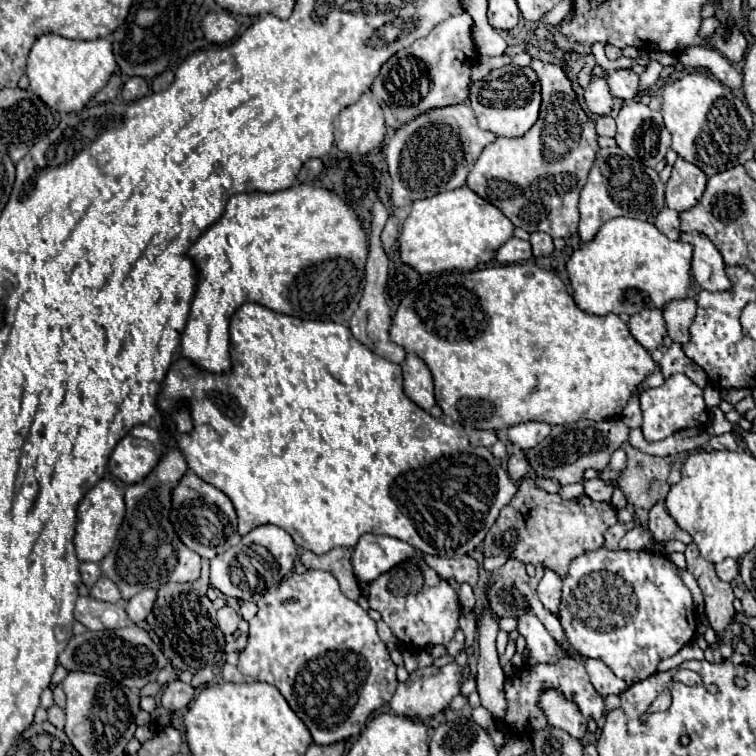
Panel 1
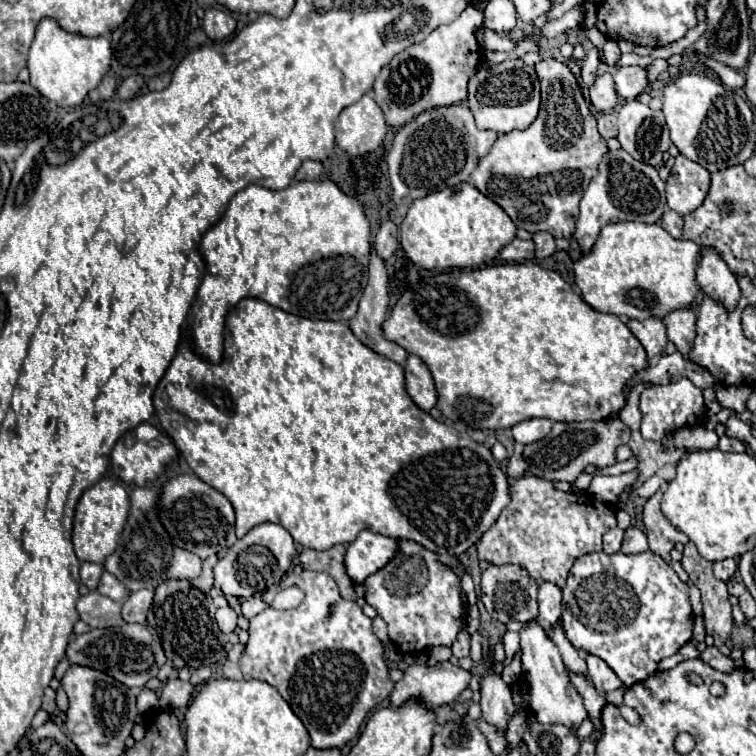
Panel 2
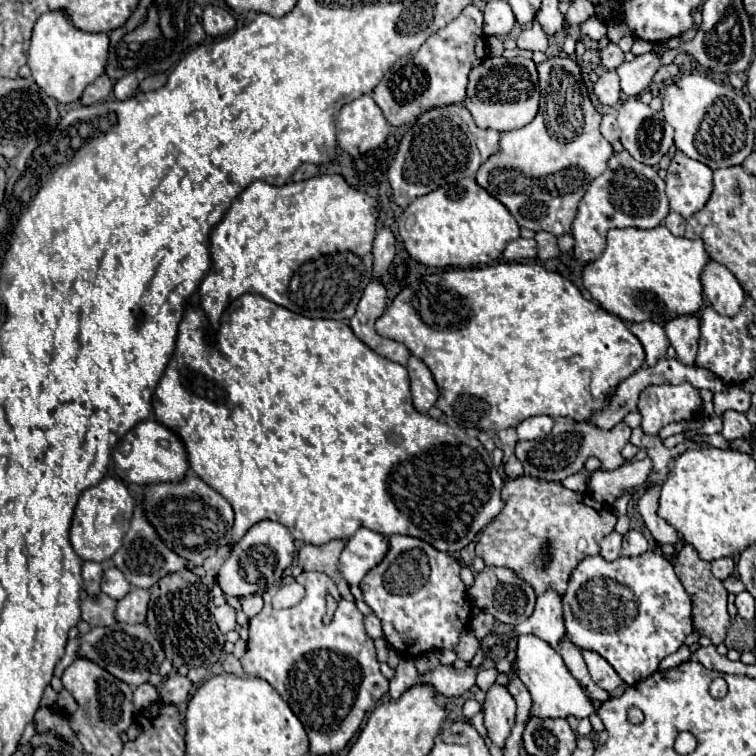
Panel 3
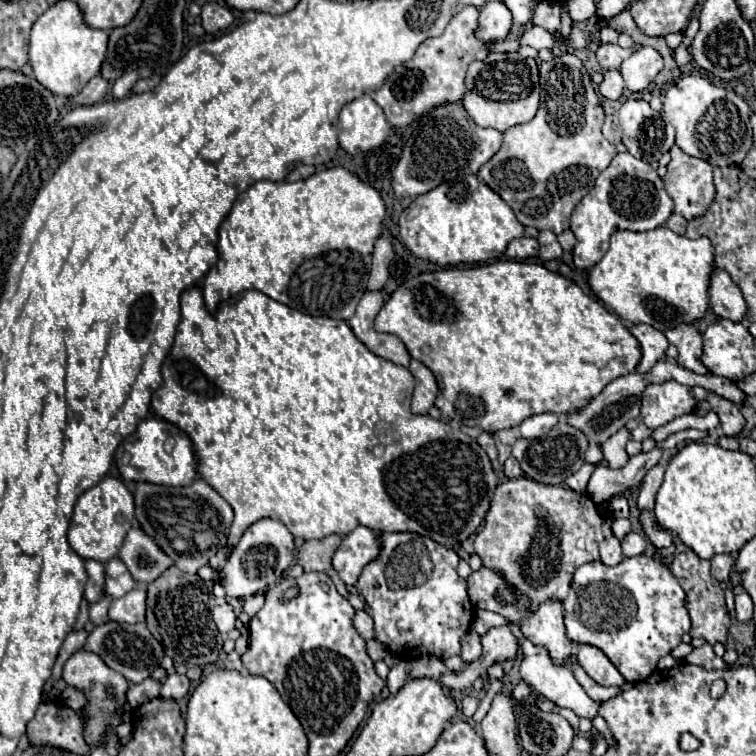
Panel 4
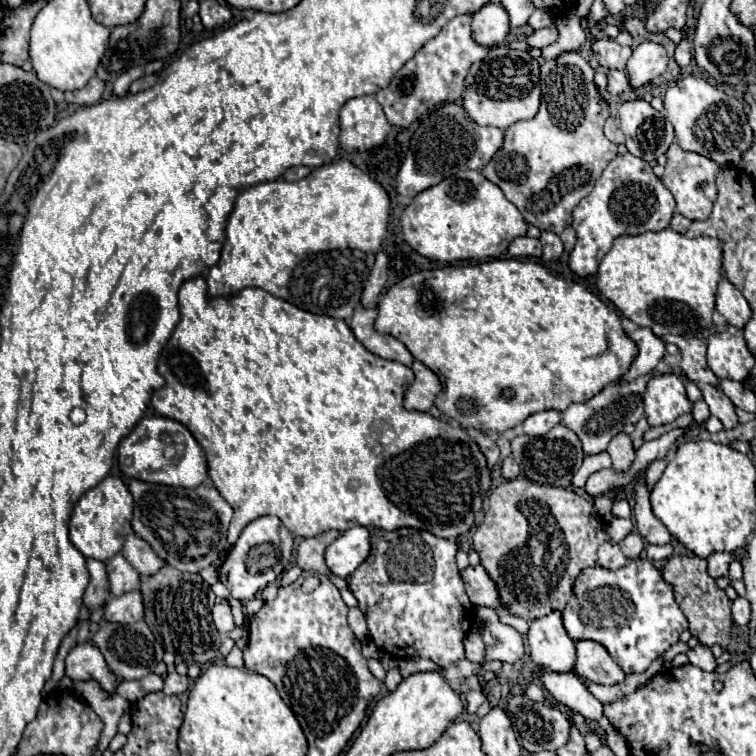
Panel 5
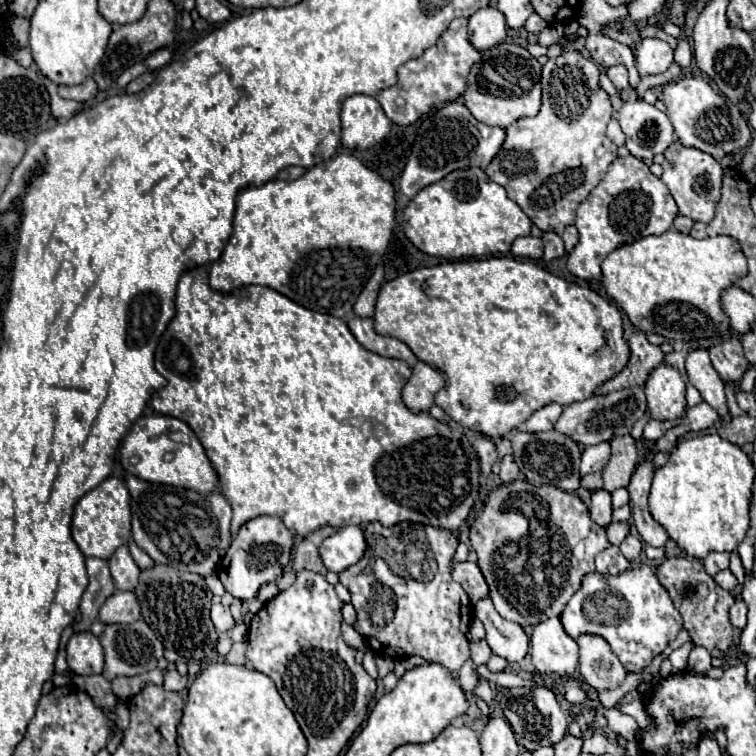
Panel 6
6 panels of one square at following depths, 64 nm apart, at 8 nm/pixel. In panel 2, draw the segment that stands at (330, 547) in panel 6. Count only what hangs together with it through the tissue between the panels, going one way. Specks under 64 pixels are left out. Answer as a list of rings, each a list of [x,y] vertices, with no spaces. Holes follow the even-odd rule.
[[[364,530],[346,550],[346,572],[356,584],[362,584],[368,576],[384,568],[398,550],[400,546],[394,538]]]

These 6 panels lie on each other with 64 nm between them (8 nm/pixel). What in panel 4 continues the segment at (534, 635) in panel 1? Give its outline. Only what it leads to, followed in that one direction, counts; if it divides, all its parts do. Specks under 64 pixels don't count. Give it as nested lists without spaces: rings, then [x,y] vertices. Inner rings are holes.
[[[524,638],[520,642],[520,654],[522,654],[522,662],[520,662],[520,676],[522,680],[532,688],[532,692],[540,698],[546,698],[550,700],[552,704],[556,704],[558,708],[568,708],[572,710],[576,716],[580,718],[594,718],[598,714],[598,708],[600,704],[594,702],[592,698],[588,698],[588,694],[582,690],[582,686],[576,682],[570,666],[564,666],[564,664],[556,664],[548,650],[544,646],[538,646],[534,642],[530,642],[528,638]]]

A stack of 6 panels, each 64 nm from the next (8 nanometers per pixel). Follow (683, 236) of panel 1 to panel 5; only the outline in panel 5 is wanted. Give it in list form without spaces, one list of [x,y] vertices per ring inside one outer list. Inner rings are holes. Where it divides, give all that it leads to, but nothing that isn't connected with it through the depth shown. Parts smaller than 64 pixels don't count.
[[[724,276],[716,290],[716,310],[726,318],[728,324],[736,328],[744,328],[750,320],[750,306],[742,292]]]

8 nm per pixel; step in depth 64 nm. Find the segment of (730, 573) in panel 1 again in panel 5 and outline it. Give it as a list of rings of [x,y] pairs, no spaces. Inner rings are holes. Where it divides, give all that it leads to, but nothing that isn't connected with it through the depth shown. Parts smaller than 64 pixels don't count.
[[[716,552],[716,554],[712,554],[708,558],[708,574],[712,578],[716,578],[716,580],[722,578],[722,576],[726,576],[730,562],[732,562],[732,554],[728,554],[728,552]]]

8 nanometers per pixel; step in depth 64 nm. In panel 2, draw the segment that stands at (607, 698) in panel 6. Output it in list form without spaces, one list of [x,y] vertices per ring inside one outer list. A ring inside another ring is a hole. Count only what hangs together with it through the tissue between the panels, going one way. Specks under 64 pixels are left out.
[[[560,624],[552,626],[552,640],[556,642],[556,646],[558,646],[558,650],[560,650],[562,658],[564,658],[564,664],[568,666],[568,670],[570,672],[584,672],[586,674],[586,662],[584,662],[584,658],[580,658],[578,650],[566,640],[564,630],[562,630]]]

